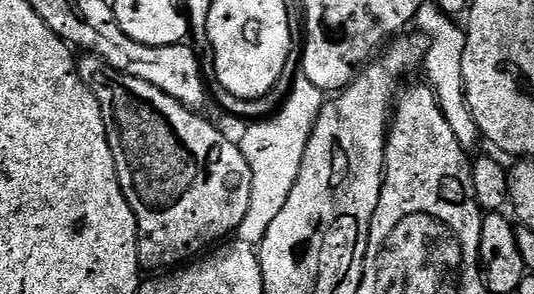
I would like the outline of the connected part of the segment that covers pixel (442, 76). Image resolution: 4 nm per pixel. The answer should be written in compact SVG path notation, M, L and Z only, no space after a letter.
M454 17L443 18L439 28L431 32L431 40L426 45L423 54L422 71L427 71L426 83L435 92L437 102L441 106L441 114L445 114L445 122L449 122L449 127L453 129L453 134L457 142L468 150L474 150L481 144L479 127L473 118L473 114L467 105L467 95L465 94L465 78L461 74L461 62L465 62L465 42L467 41L466 31L462 27L455 25Z

